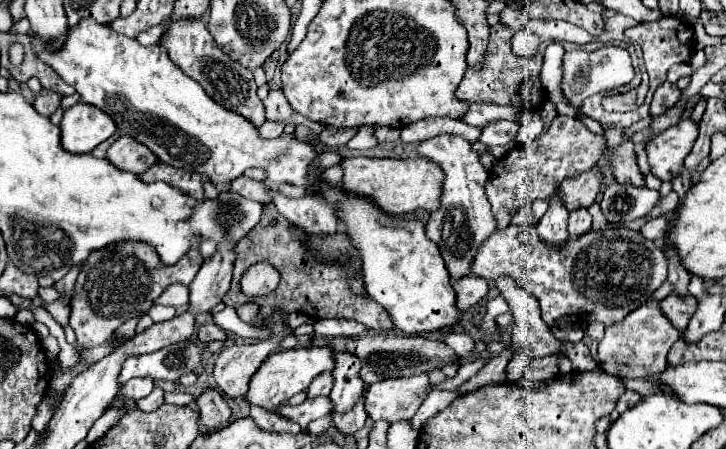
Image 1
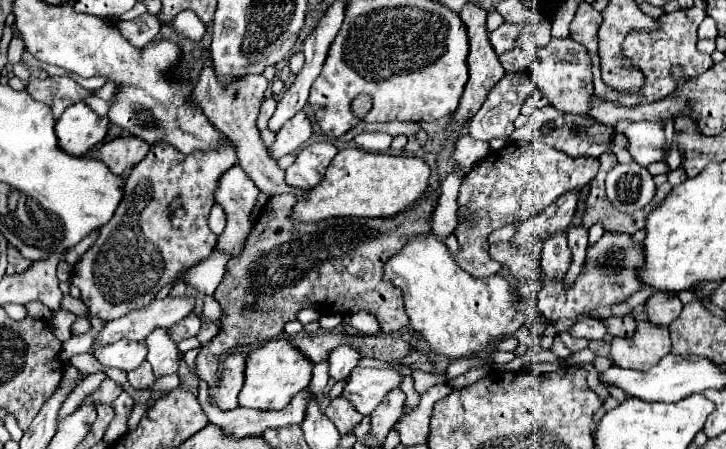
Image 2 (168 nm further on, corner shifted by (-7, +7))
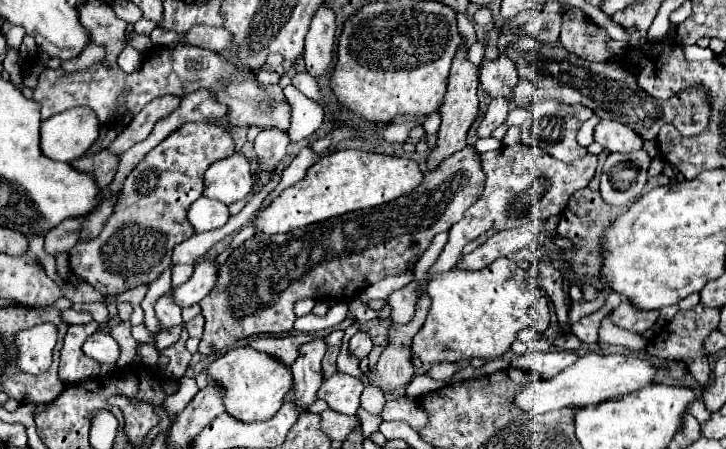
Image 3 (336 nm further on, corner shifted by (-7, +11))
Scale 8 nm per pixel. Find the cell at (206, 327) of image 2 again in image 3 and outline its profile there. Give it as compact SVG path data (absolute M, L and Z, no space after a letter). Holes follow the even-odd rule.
M196 316L194 320L190 320L188 324L186 324L186 330L188 330L188 334L192 336L192 338L202 338L202 332L204 332L204 316Z

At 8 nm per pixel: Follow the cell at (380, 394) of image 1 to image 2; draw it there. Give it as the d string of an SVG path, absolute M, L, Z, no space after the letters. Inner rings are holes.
M356 368L352 370L342 394L352 400L362 416L370 416L378 404L382 404L386 396L402 384L402 378L404 376L392 368Z

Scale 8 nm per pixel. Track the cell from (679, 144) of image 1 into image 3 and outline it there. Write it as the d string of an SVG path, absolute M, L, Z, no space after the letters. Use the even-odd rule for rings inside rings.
M602 118L594 128L594 142L598 142L608 152L632 152L644 144L644 140L640 140L632 128L606 118Z

